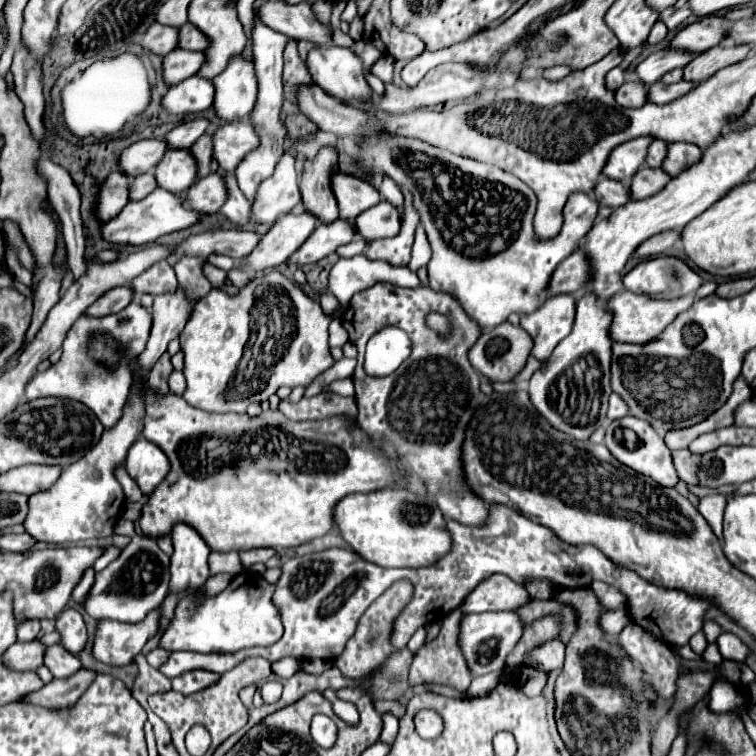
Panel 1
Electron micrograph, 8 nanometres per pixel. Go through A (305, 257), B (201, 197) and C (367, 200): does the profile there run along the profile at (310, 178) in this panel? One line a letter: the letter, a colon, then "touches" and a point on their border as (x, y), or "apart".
A: touches (329, 221)
B: apart
C: touches (334, 194)

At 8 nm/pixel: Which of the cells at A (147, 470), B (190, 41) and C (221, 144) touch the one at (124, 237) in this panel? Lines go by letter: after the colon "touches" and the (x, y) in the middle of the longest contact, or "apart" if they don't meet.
A: apart
B: apart
C: apart

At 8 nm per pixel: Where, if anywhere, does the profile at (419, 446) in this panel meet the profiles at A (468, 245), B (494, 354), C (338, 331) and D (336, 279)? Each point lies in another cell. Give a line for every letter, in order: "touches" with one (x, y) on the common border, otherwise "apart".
A: touches (460, 303)
B: touches (470, 360)
C: touches (344, 329)
D: touches (383, 282)

